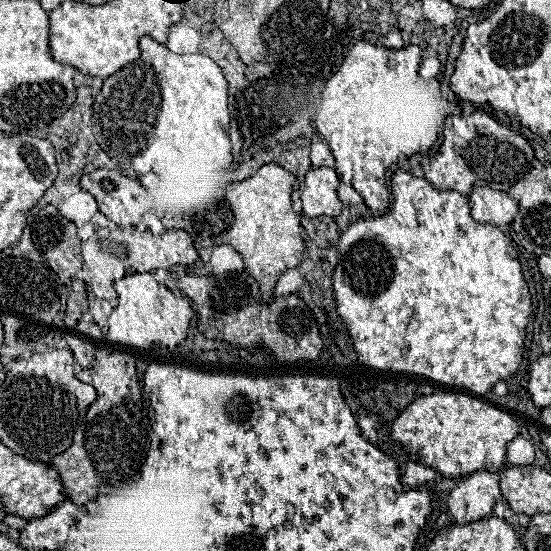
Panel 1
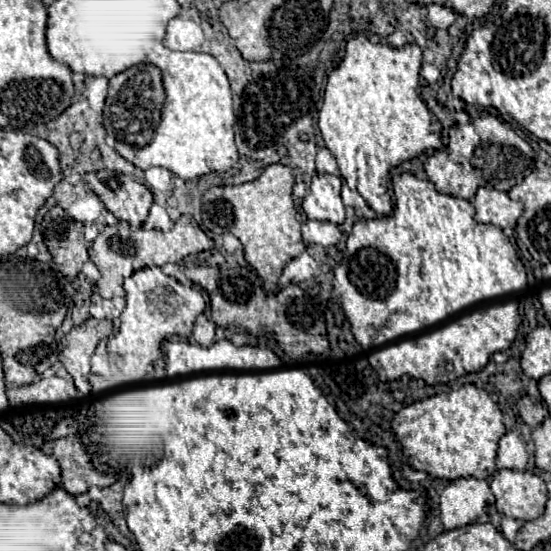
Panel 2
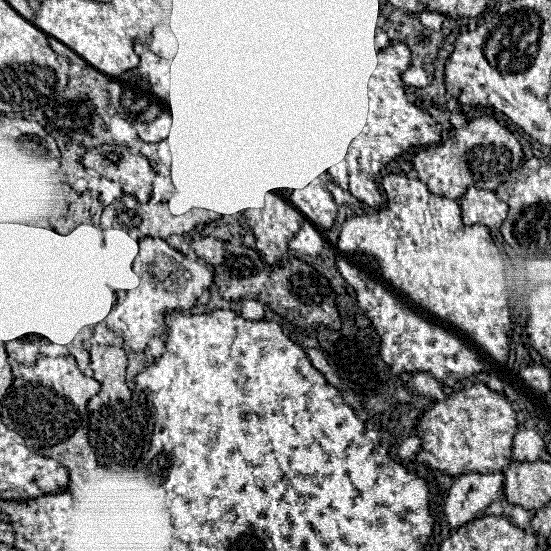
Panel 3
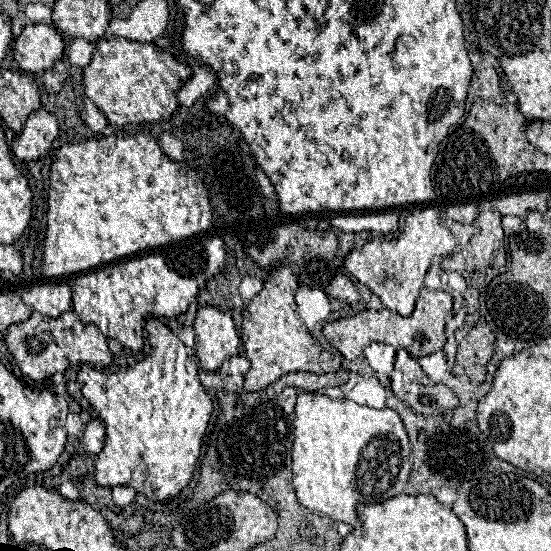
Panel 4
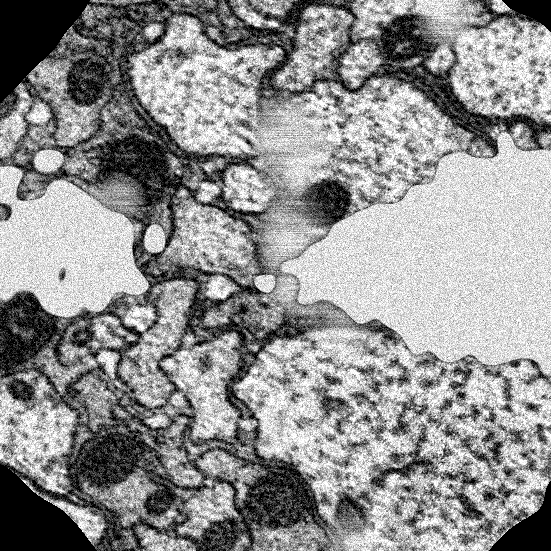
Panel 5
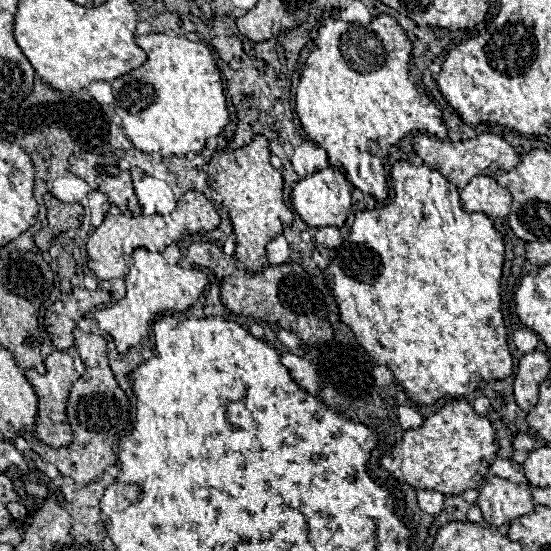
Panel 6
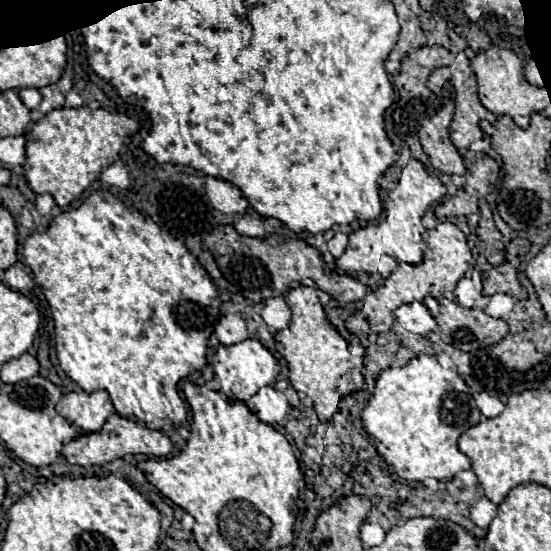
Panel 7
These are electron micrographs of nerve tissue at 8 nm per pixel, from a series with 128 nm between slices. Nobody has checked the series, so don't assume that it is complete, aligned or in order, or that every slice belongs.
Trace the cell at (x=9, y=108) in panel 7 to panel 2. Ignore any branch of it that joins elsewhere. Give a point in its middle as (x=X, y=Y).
(x=523, y=496)

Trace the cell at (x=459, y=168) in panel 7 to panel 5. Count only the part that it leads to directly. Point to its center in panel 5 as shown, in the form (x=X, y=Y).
(x=280, y=510)

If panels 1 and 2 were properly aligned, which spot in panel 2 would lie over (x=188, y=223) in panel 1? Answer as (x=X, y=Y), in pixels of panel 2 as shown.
(x=195, y=218)

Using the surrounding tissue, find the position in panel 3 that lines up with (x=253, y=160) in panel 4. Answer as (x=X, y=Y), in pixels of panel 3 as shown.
(x=336, y=386)

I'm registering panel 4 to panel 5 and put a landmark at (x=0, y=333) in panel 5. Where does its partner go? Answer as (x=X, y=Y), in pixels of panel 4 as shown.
(x=467, y=472)

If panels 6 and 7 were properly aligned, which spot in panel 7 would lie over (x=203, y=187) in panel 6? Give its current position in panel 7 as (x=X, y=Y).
(x=369, y=336)

